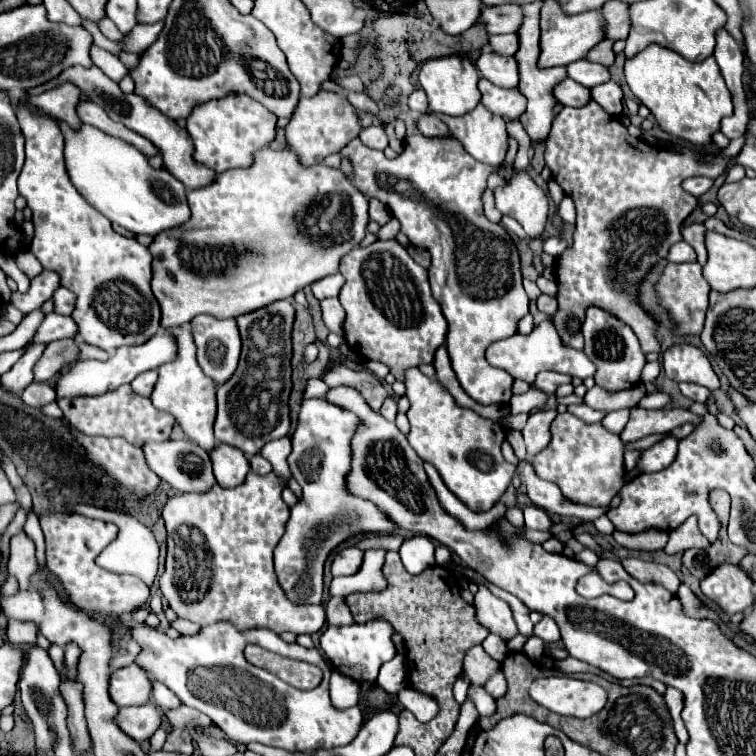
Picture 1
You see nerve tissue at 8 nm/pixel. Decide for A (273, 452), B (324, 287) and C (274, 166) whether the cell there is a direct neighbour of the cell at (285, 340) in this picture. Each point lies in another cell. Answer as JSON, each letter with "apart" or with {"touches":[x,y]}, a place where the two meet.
{"A":{"touches":[272,440]},"B":"apart","C":{"touches":[263,306]}}

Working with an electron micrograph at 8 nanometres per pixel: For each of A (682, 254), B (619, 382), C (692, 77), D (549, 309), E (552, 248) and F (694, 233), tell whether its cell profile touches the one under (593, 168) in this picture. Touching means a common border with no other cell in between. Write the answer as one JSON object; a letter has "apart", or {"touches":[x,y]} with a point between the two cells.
{"A":{"touches":[671,246]},"B":{"touches":[620,320]},"C":{"touches":[688,144]},"D":{"touches":[557,307]},"E":{"touches":[562,253]},"F":{"touches":[681,231]}}

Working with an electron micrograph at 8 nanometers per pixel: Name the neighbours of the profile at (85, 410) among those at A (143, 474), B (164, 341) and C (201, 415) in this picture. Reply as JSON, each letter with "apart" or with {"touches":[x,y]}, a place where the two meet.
{"A":{"touches":[105,436]},"B":{"touches":[93,394]},"C":{"touches":[162,409]}}

